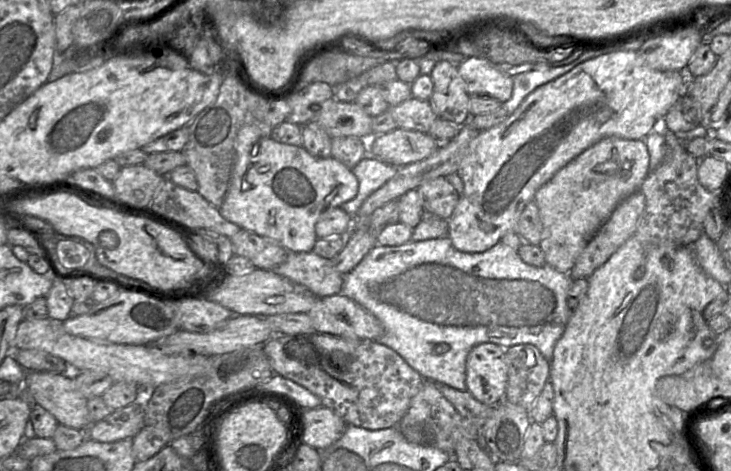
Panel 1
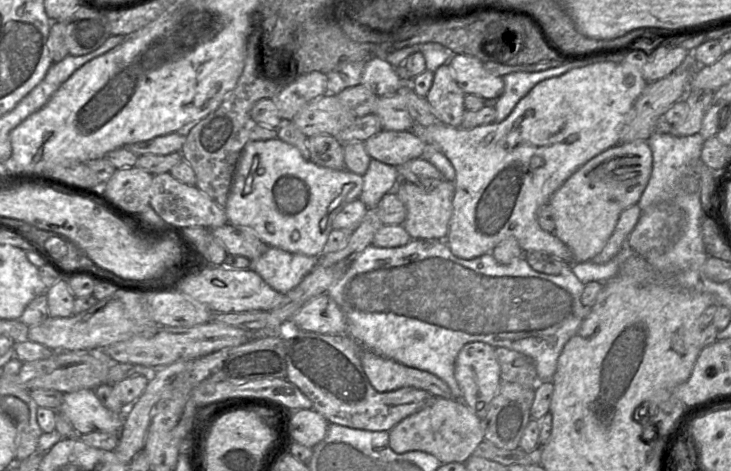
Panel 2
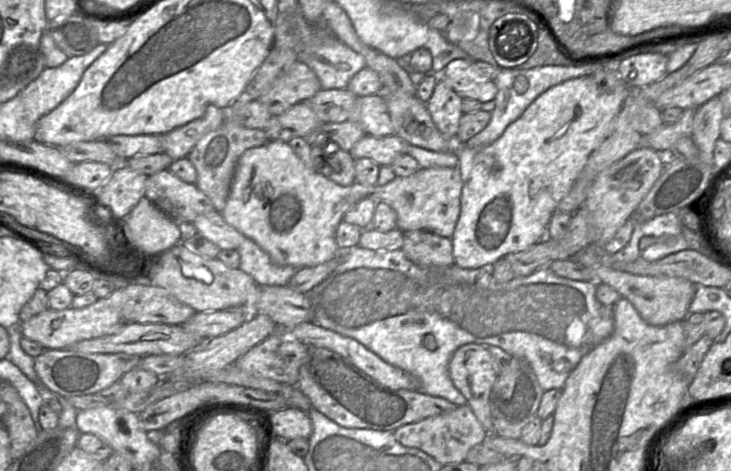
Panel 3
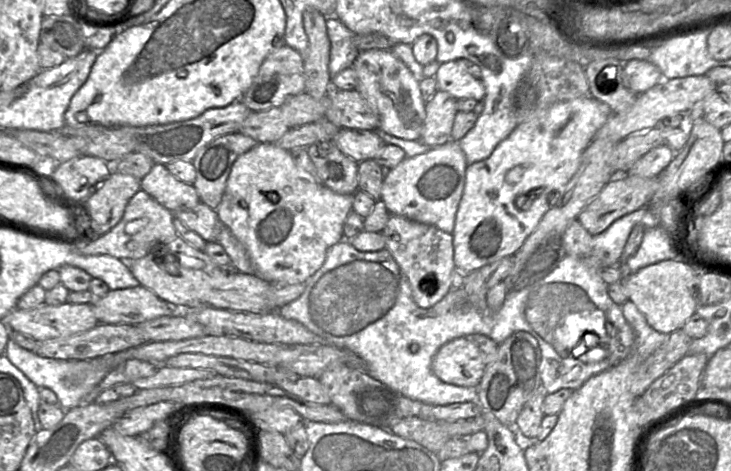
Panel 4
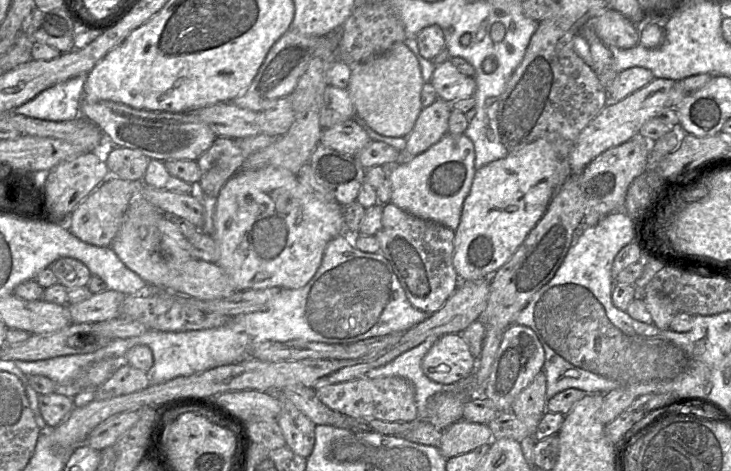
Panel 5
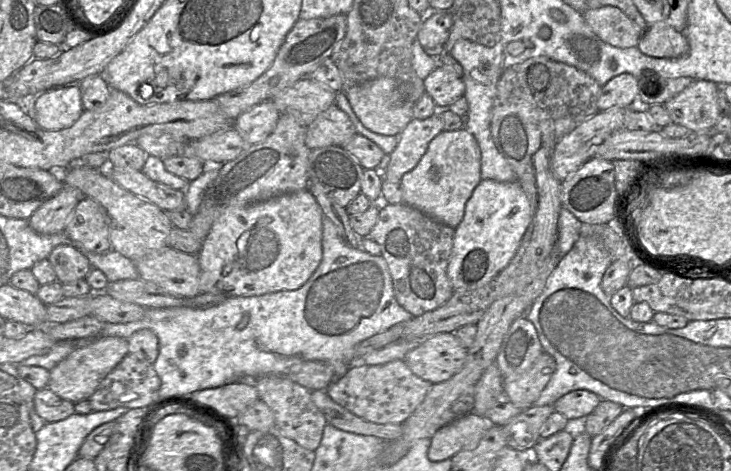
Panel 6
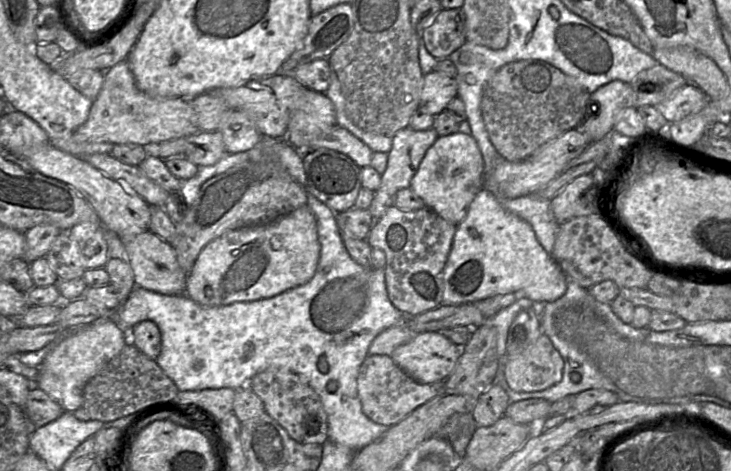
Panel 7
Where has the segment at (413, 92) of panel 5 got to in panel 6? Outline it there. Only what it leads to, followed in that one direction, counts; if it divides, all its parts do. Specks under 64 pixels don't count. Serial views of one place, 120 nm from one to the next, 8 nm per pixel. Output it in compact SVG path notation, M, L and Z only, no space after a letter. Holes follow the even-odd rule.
M377 78L345 90L346 97L361 123L370 131L386 136L399 136L413 119L414 105L403 100L395 81Z

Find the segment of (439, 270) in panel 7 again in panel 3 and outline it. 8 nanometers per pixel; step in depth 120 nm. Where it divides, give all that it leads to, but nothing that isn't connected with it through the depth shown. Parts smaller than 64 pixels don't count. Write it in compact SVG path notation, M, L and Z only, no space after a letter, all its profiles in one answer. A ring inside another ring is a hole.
M405 231L401 249L410 261L420 266L454 264L451 239L430 231Z

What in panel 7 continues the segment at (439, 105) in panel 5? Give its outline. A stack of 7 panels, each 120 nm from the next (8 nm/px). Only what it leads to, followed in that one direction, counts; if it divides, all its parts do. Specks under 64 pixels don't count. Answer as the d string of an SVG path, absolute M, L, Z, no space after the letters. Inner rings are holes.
M406 127L393 136L392 148L388 153L387 168L381 175L381 184L374 192L372 203L368 208L374 221L379 220L391 206L394 206L394 198L399 190L410 187L411 179L417 172L426 151L438 137L439 135L433 127L423 131Z

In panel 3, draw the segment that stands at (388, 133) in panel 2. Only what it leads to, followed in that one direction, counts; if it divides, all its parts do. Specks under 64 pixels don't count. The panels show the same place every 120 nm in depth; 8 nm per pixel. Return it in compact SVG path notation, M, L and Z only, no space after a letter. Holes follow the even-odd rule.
M365 135L350 150L354 159L369 158L379 166L391 166L397 157L406 153L408 143L397 136Z

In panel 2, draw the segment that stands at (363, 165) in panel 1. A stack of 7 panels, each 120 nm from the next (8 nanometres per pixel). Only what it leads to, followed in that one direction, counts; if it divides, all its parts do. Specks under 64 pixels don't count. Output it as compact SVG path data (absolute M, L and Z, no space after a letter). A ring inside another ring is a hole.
M371 159L366 173L362 176L363 188L359 200L368 209L375 208L381 199L393 191L400 182L397 167Z

